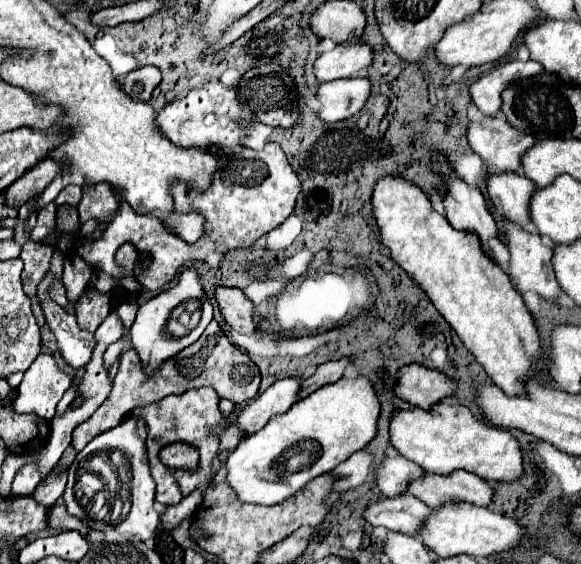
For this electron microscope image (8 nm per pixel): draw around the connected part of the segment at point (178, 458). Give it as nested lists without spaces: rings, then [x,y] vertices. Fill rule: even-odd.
[[[185,442],[165,446],[159,452],[159,458],[163,460],[165,466],[169,466],[173,470],[195,472],[199,468],[199,450],[191,444],[185,444]]]

